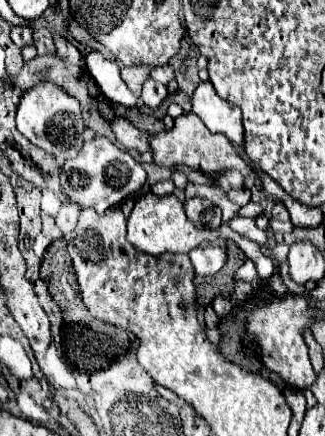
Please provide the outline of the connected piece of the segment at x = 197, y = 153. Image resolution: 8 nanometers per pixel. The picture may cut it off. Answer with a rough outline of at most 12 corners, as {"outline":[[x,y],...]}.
{"outline":[[191,114],[151,136],[155,164],[199,172],[253,168]]}

